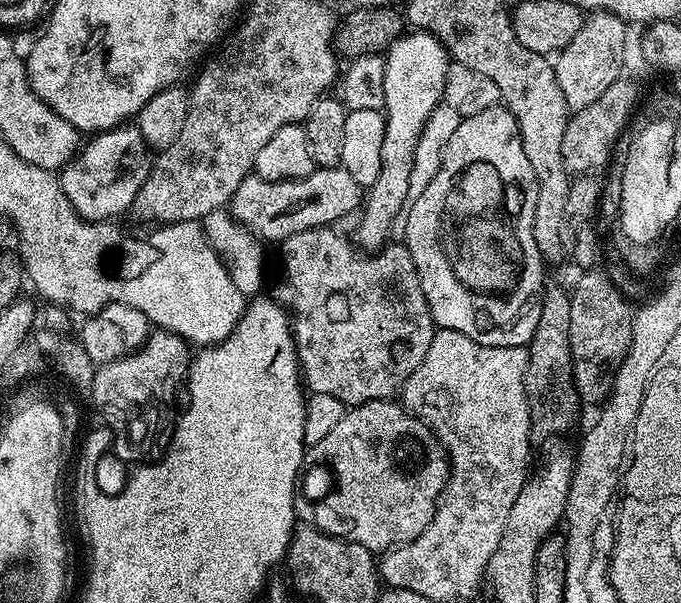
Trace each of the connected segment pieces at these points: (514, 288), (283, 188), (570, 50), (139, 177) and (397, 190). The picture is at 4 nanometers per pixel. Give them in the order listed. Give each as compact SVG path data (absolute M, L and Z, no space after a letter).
M503 106L487 108L473 116L465 116L450 140L446 143L444 153L441 155L441 166L433 181L419 194L416 200L411 201L407 207L409 222L406 223L406 234L403 243L410 250L410 258L414 258L414 266L418 270L418 278L422 282L422 294L426 294L426 302L430 306L432 321L437 329L453 328L466 338L474 338L482 346L518 346L523 348L531 342L535 332L537 309L528 303L535 301L541 295L546 284L544 268L546 261L540 255L538 242L534 242L534 202L538 202L538 182L534 178L534 170L530 170L530 161L526 159L526 150L522 150L520 127L510 114L510 110Z
M315 167L309 176L301 180L267 180L250 174L234 190L230 212L235 221L244 225L264 242L283 242L290 234L298 234L307 228L330 226L336 218L361 207L362 189L344 167Z
M592 10L585 15L582 26L565 48L561 48L554 60L558 86L566 98L569 109L590 106L597 98L602 98L607 88L621 79L624 68L624 47L628 44L626 21L613 12Z
M121 126L105 132L97 132L83 141L82 147L71 162L61 168L58 179L70 206L84 220L108 222L120 218L124 211L136 202L138 190L146 182L152 169L153 153L142 138L139 128Z
M419 30L400 35L387 48L383 59L385 104L382 111L386 134L382 142L382 170L378 170L378 178L367 189L366 199L362 204L362 224L354 235L355 243L368 254L389 243L395 216L409 203L410 172L415 147L418 146L419 136L427 120L442 103L450 63L443 40Z

